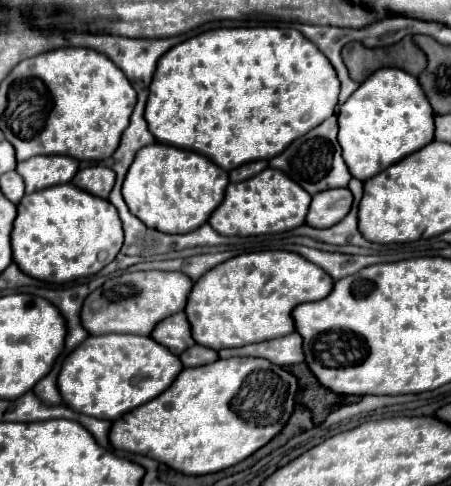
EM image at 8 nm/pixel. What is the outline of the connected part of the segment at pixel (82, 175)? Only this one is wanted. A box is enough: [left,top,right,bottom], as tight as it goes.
[71,166,115,198]

